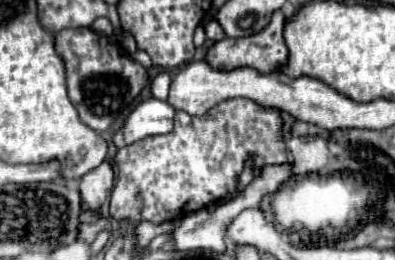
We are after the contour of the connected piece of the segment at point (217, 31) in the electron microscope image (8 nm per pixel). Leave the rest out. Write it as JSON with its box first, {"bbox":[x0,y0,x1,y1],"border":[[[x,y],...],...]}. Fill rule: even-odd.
{"bbox":[204,18,225,42],"border":[[[211,18],[209,22],[204,24],[205,32],[207,32],[207,38],[211,40],[211,42],[217,42],[217,40],[221,40],[221,38],[225,38],[225,32],[223,32],[223,28],[217,24],[217,20],[215,18]]]}

